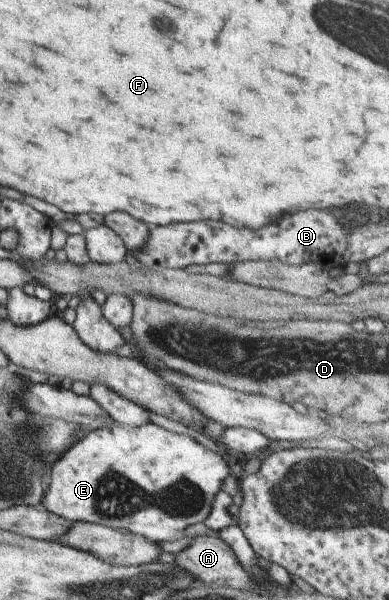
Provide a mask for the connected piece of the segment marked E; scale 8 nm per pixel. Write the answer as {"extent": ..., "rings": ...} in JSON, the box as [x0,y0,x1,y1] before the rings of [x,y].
{"extent":[39,422,231,543],"rings":[[[114,422],[87,433],[49,466],[39,506],[68,522],[81,521],[113,530],[124,529],[156,543],[177,540],[187,526],[207,518],[219,484],[231,474],[224,457],[207,450],[187,434],[168,432],[153,423],[123,426]]]}

